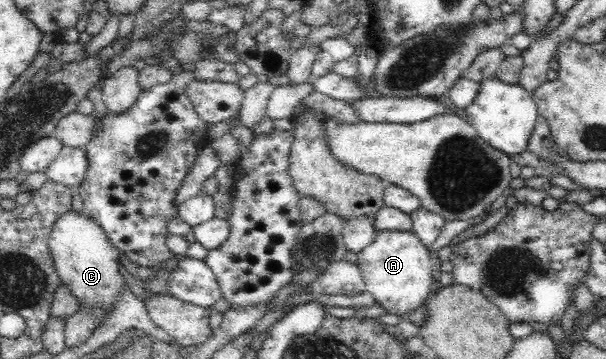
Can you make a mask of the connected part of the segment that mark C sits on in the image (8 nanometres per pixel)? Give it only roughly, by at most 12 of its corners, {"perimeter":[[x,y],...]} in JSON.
{"perimeter":[[71,210],[48,247],[80,306],[106,306],[124,286],[120,250]]}

